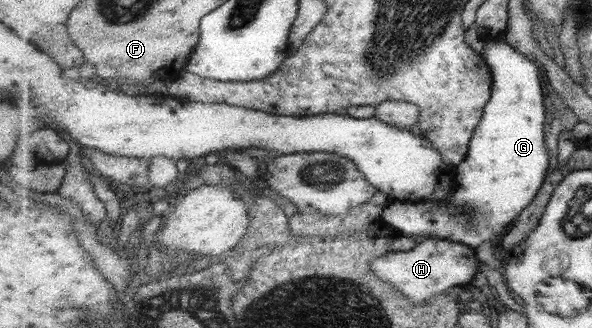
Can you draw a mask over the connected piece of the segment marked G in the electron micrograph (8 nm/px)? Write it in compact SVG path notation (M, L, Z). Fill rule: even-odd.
M504 36L486 45L483 58L493 75L492 99L487 103L483 120L472 136L467 158L457 166L455 190L446 201L398 202L384 205L381 218L393 229L416 240L440 238L472 246L504 234L528 205L534 201L549 176L555 161L546 147L546 107L542 95L540 71L534 61L510 46Z

